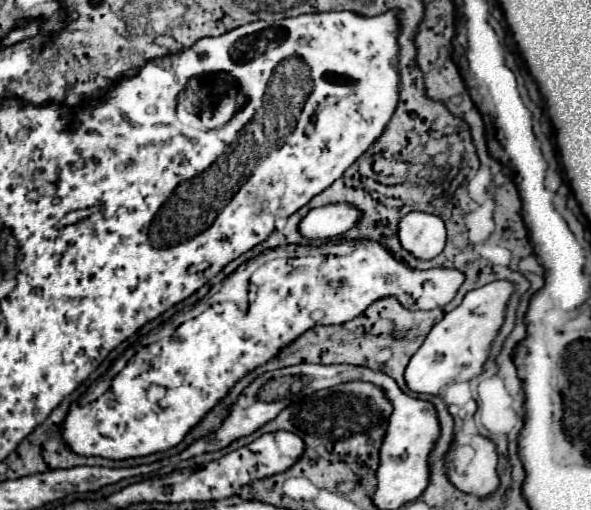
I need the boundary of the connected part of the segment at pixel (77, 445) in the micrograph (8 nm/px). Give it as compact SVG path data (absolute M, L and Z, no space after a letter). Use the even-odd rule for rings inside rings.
M328 241L326 245L322 247L312 247L312 245L294 245L289 244L285 246L279 246L274 249L266 250L262 254L246 261L239 266L233 273L223 279L220 283L212 286L208 294L200 301L190 307L186 307L183 310L177 312L172 318L165 323L162 327L163 330L172 335L172 328L177 328L174 331L172 337L168 339L162 339L154 345L148 345L148 347L142 347L130 361L128 365L114 377L110 389L100 397L96 399L94 403L88 403L88 405L78 405L74 403L70 407L70 417L66 417L64 421L64 429L62 429L62 435L66 437L66 441L70 441L70 449L74 449L74 453L82 453L82 455L98 455L98 457L106 457L106 459L130 459L130 457L144 457L144 455L150 455L150 453L158 453L158 451L166 451L174 445L178 445L184 435L232 389L232 385L242 379L248 371L264 365L266 361L270 361L278 349L282 349L282 345L288 345L290 341L294 341L294 337L300 337L304 331L308 331L310 327L314 325L334 325L334 323L346 323L354 317L358 317L358 313L364 313L364 309L374 303L376 299L382 299L382 297L388 297L388 295L394 295L396 299L400 299L400 303L410 309L410 311L424 311L424 309L436 309L436 307L442 307L446 303L450 303L456 295L456 291L460 289L464 281L464 275L458 273L458 269L428 269L428 271L410 271L408 267L404 267L402 263L398 263L394 257L390 257L390 253L386 253L386 249L382 249L382 245L378 245L376 241ZM156 383L156 385L162 385L166 387L166 395L164 395L164 405L160 407L158 403L150 403L146 399L146 389Z

